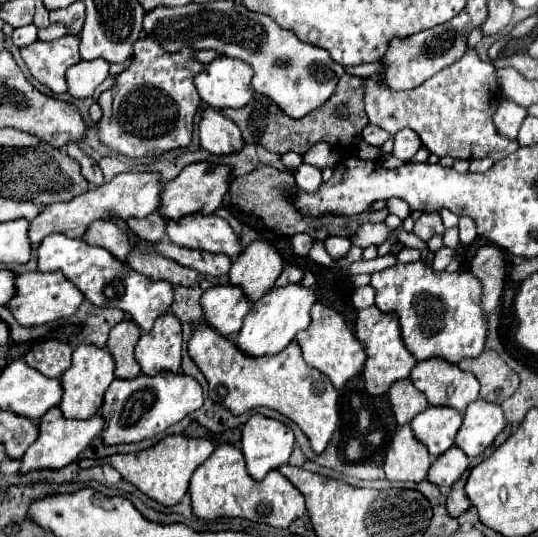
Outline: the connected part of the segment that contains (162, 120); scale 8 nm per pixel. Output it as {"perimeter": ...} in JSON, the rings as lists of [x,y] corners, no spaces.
{"perimeter":[[[149,37],[137,39],[131,65],[121,71],[113,87],[99,97],[103,109],[99,123],[101,141],[125,157],[143,157],[149,151],[161,155],[187,147],[193,137],[193,119],[201,105],[193,79],[203,69],[205,65],[195,59],[195,49],[169,53]]]}

